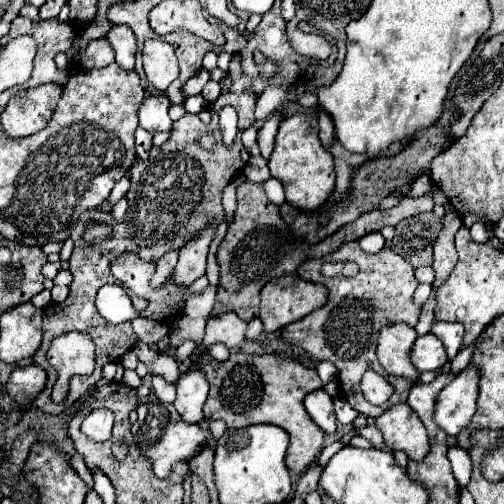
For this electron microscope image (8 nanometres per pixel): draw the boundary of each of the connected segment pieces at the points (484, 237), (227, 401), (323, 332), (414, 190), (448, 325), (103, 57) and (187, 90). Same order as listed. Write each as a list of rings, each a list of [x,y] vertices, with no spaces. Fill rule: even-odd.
[[[474,222],[474,224],[469,228],[469,231],[472,240],[478,242],[478,244],[488,242],[490,236],[492,236],[492,234],[488,234],[488,230],[486,230],[486,226],[484,226],[482,222]]]
[[[232,352],[226,362],[216,362],[208,354],[192,360],[192,368],[204,372],[210,394],[204,404],[206,420],[224,420],[228,428],[242,428],[250,424],[274,424],[288,432],[290,444],[286,452],[286,466],[294,474],[302,474],[324,448],[324,432],[316,428],[314,420],[304,410],[302,398],[323,386],[315,369],[309,369],[292,360],[282,360],[272,354],[252,356]]]
[[[348,242],[340,250],[324,256],[322,260],[352,260],[358,264],[360,272],[354,278],[342,278],[342,276],[324,278],[320,274],[320,260],[306,260],[304,264],[300,264],[298,276],[302,280],[322,282],[330,290],[330,296],[328,296],[330,300],[324,308],[282,328],[282,338],[290,344],[302,346],[314,360],[330,360],[338,368],[338,382],[340,382],[342,396],[350,402],[354,410],[376,418],[392,404],[406,402],[408,392],[412,388],[412,382],[408,378],[390,376],[384,372],[382,364],[376,358],[376,344],[378,344],[380,328],[388,324],[390,320],[398,320],[398,322],[416,326],[420,308],[412,300],[412,294],[418,286],[414,278],[414,268],[410,266],[408,260],[404,260],[390,248],[382,248],[378,254],[366,254],[364,250],[360,250],[358,242]],[[366,370],[376,370],[378,374],[382,374],[386,380],[394,384],[396,390],[386,404],[374,406],[362,396],[362,390],[360,390],[362,376],[360,374],[364,374]]]
[[[423,174],[413,181],[411,189],[404,194],[404,197],[424,195],[426,192],[431,191],[432,186],[433,184],[430,175],[428,174],[427,176],[426,174]]]
[[[434,320],[430,332],[436,334],[436,338],[440,338],[440,340],[444,342],[444,348],[446,348],[446,352],[448,352],[448,358],[452,360],[452,358],[458,354],[458,348],[460,348],[460,344],[462,344],[462,336],[464,336],[462,324]]]
[[[98,38],[88,44],[84,56],[80,58],[80,68],[86,68],[86,70],[104,68],[110,62],[114,62],[114,50],[106,38]]]
[[[200,70],[196,76],[192,76],[190,80],[188,80],[188,84],[184,86],[184,96],[188,96],[188,94],[200,94],[202,92],[202,88],[204,88],[204,84],[210,80],[210,74],[206,72],[206,70]]]

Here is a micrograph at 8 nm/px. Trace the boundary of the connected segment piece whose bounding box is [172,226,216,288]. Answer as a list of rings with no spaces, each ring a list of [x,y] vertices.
[[[216,226],[202,230],[196,238],[188,242],[186,248],[180,250],[180,258],[174,268],[174,276],[172,276],[174,286],[186,288],[196,278],[206,274],[206,256],[208,256],[208,246],[214,238],[214,232],[216,232]]]

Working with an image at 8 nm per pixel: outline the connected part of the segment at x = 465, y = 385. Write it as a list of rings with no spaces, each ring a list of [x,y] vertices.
[[[476,368],[462,370],[436,398],[434,422],[450,436],[456,436],[474,416],[480,374]]]

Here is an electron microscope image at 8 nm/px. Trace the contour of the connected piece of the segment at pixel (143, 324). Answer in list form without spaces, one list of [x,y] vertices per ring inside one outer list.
[[[134,318],[131,323],[138,340],[146,342],[146,344],[158,342],[162,336],[168,334],[168,326],[164,322],[156,322],[156,320],[148,320],[148,318]]]

